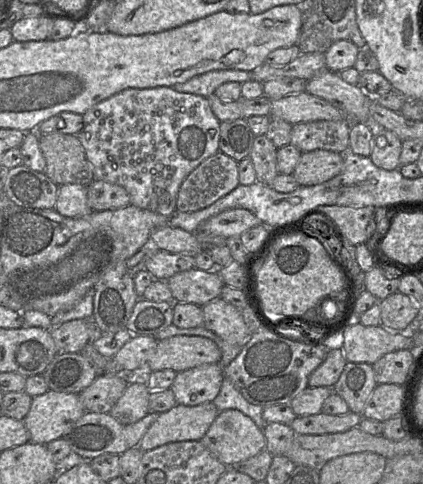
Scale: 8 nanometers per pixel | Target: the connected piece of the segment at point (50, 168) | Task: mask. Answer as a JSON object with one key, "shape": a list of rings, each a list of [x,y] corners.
{"shape":[[[43,134],[39,147],[46,161],[44,173],[56,185],[88,186],[94,180],[91,165],[76,135]]]}

